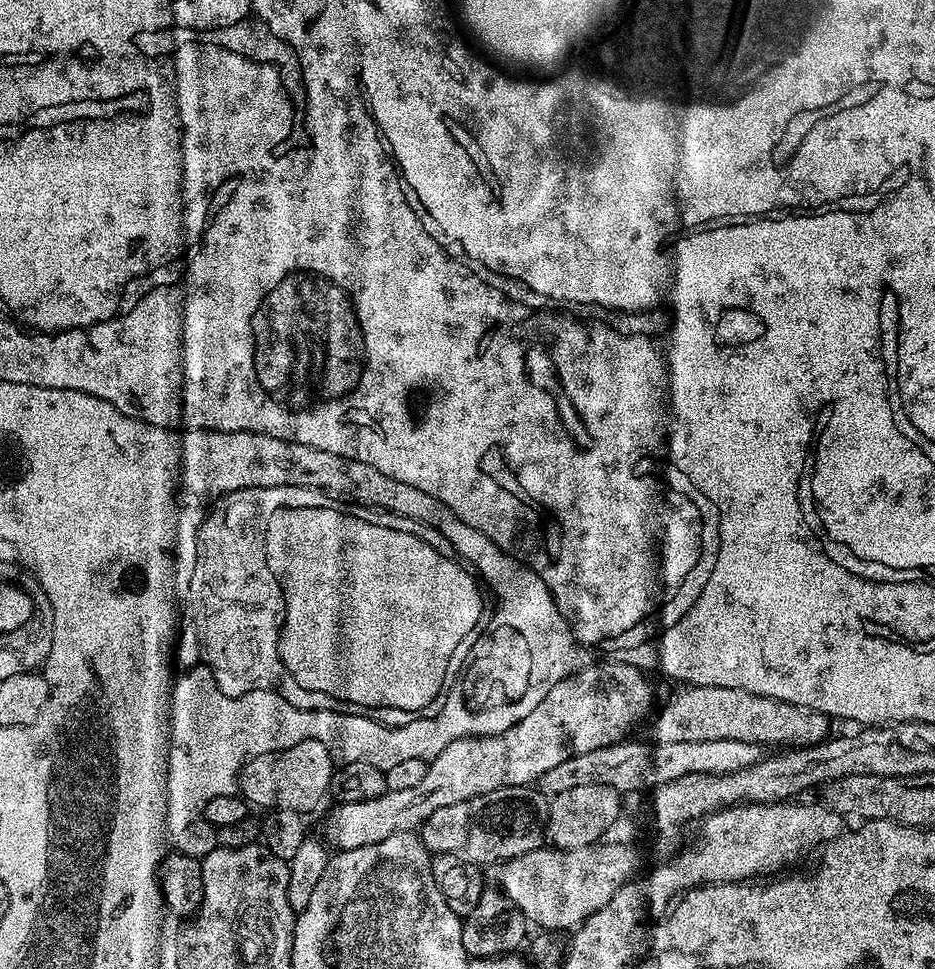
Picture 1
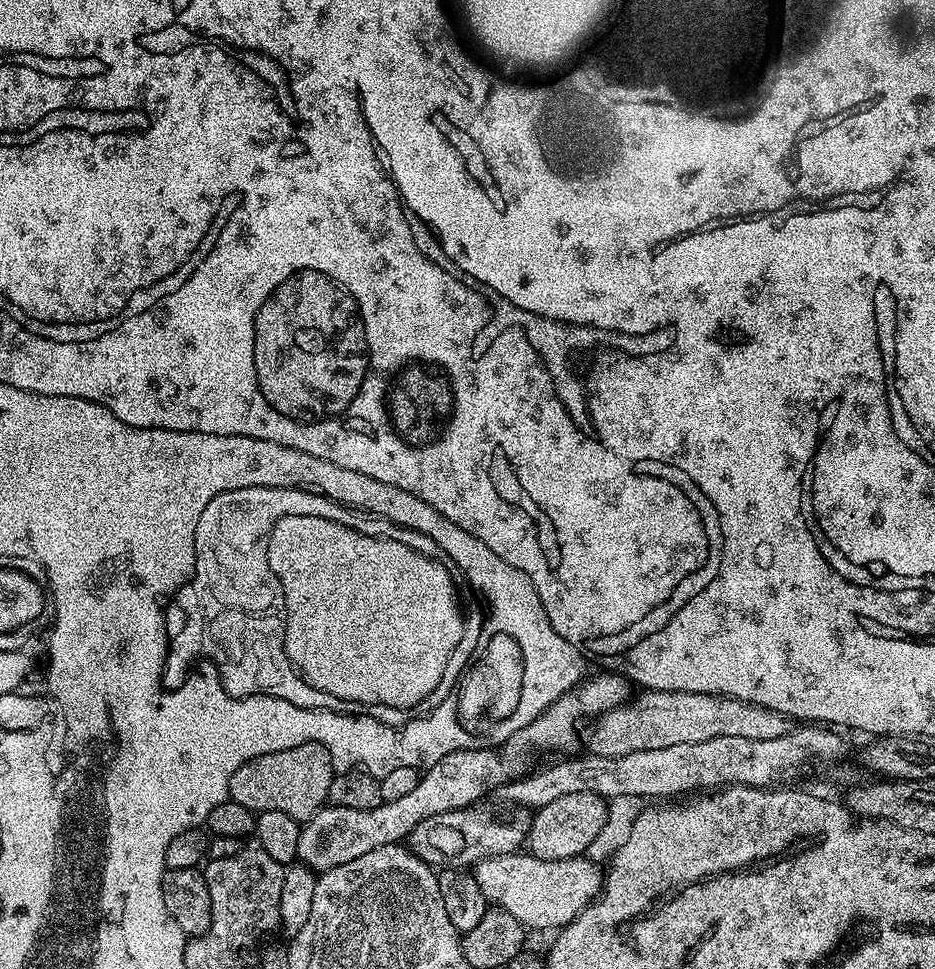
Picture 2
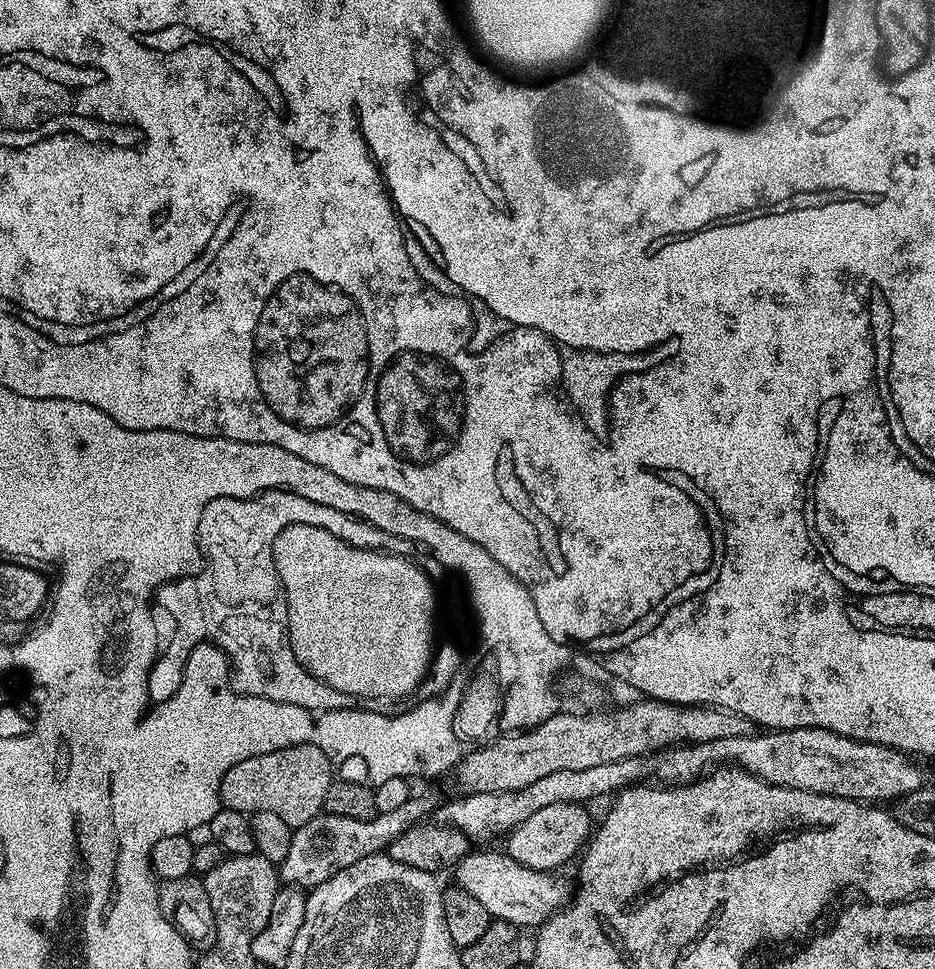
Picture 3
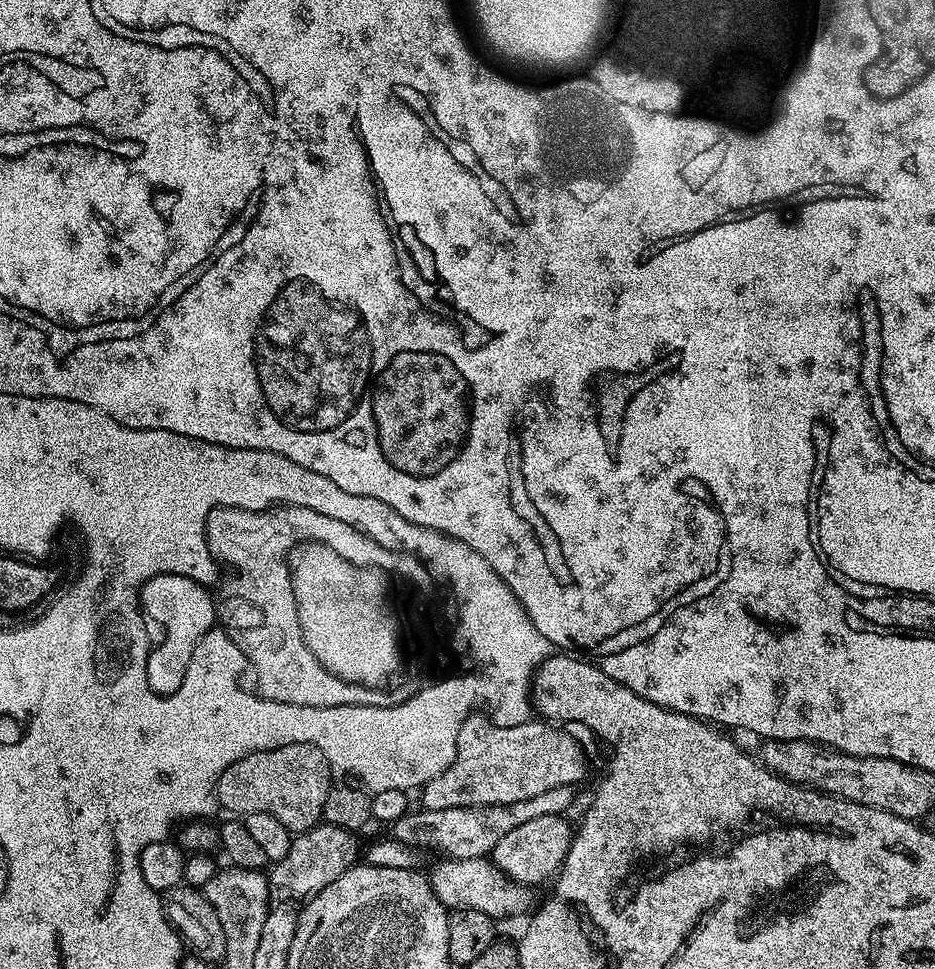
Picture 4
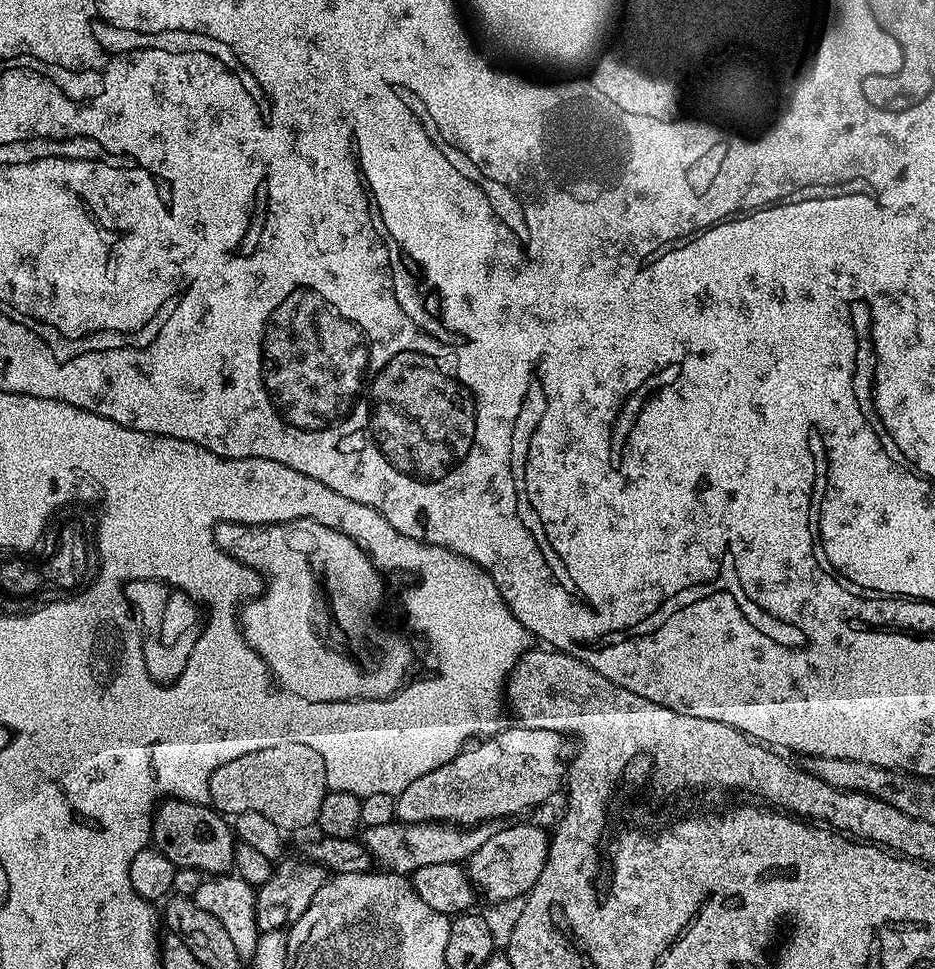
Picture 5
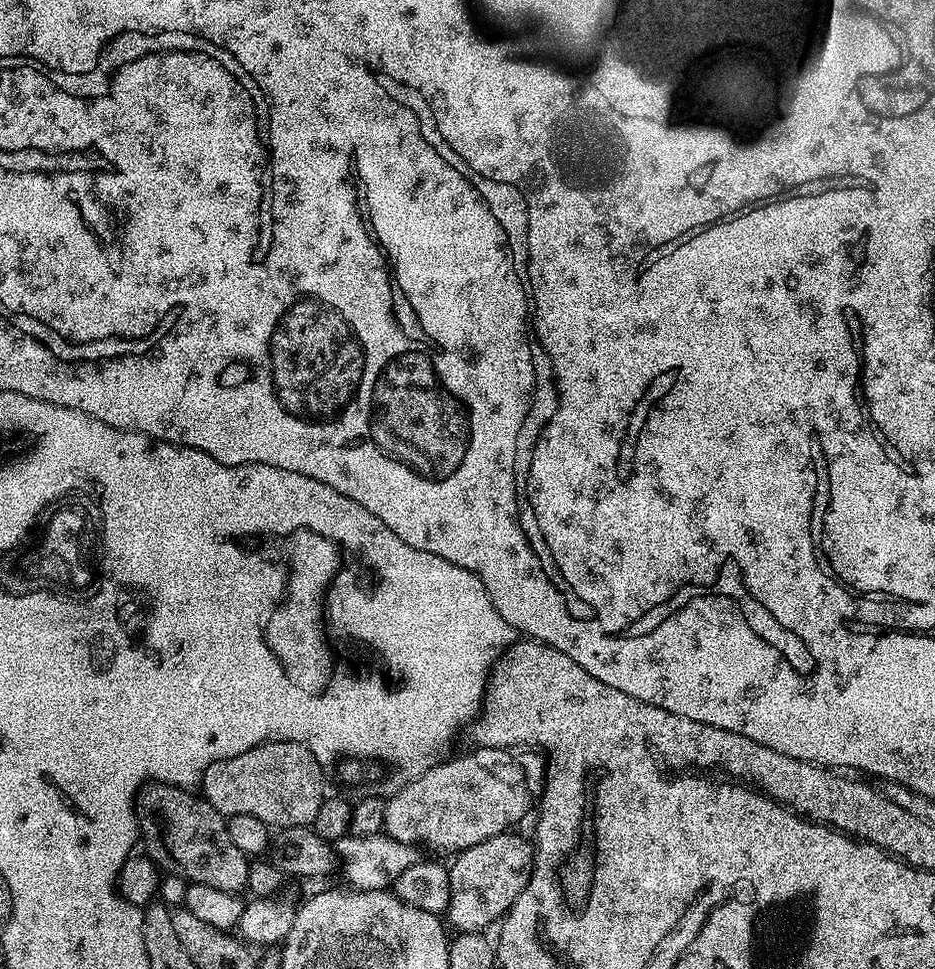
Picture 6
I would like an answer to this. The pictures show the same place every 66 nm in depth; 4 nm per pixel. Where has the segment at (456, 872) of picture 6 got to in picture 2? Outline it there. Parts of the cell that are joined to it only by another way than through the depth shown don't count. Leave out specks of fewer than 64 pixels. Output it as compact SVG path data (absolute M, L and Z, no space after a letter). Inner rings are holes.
M583 792L565 794L547 806L535 809L532 825L528 831L526 848L531 855L547 860L565 860L571 856L583 856L588 847L600 836L608 824L608 808L605 797Z

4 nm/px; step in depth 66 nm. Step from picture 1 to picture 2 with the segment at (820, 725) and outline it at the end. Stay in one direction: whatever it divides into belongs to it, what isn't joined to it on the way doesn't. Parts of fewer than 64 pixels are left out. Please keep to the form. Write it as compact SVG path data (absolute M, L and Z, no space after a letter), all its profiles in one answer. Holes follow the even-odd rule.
M644 690L641 696L629 699L628 703L612 708L595 721L588 732L587 751L593 756L621 756L638 750L663 750L666 746L678 746L682 742L707 742L709 738L778 738L790 727L789 717L762 706L747 704L729 696L690 694L689 692L653 692Z

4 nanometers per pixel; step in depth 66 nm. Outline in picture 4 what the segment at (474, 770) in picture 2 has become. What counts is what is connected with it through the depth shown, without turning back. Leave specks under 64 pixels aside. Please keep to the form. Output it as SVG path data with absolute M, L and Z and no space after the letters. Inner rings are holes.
M319 823L310 831L293 835L290 851L286 853L286 858L275 861L271 865L272 873L268 876L268 888L276 896L281 896L281 901L296 902L292 900L307 901L313 896L317 896L334 878L346 874L346 870L357 863L362 856L362 844L359 844L357 833L348 832L345 828L339 828L333 824Z

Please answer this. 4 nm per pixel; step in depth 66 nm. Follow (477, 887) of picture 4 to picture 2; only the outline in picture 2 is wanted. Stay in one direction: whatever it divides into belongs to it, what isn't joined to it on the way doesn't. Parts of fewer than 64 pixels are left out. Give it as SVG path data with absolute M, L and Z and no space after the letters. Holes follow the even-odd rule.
M523 851L511 852L478 861L474 866L474 875L489 905L506 910L506 914L514 914L525 929L559 930L565 928L587 904L597 899L604 887L605 873L588 859L587 855L583 855L565 860L547 860Z

